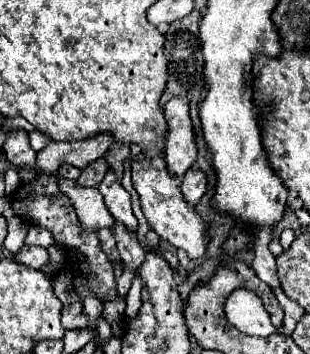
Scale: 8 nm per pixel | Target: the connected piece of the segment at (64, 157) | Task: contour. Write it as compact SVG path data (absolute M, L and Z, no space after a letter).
M100 133L100 137L88 137L84 141L72 143L52 141L38 153L36 163L44 173L54 173L62 163L70 163L78 169L84 169L88 163L102 157L112 143L114 141L112 137L108 137L108 133Z

